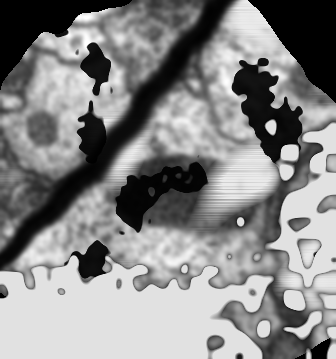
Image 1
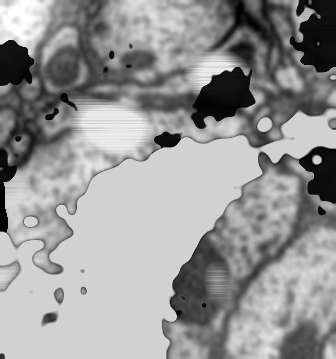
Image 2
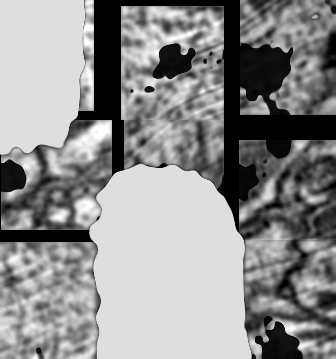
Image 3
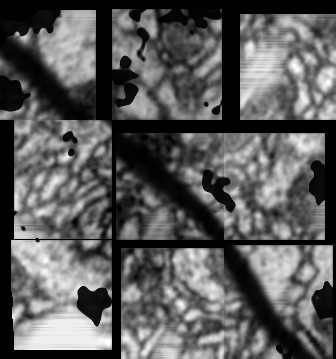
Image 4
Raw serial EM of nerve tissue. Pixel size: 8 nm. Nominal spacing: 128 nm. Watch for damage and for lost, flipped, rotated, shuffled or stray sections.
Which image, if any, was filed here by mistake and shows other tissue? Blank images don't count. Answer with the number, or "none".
4

